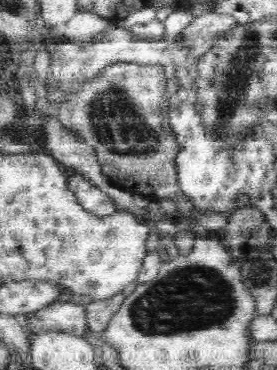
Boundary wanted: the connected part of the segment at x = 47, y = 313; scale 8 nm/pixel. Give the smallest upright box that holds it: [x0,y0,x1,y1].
[24,299,89,336]

